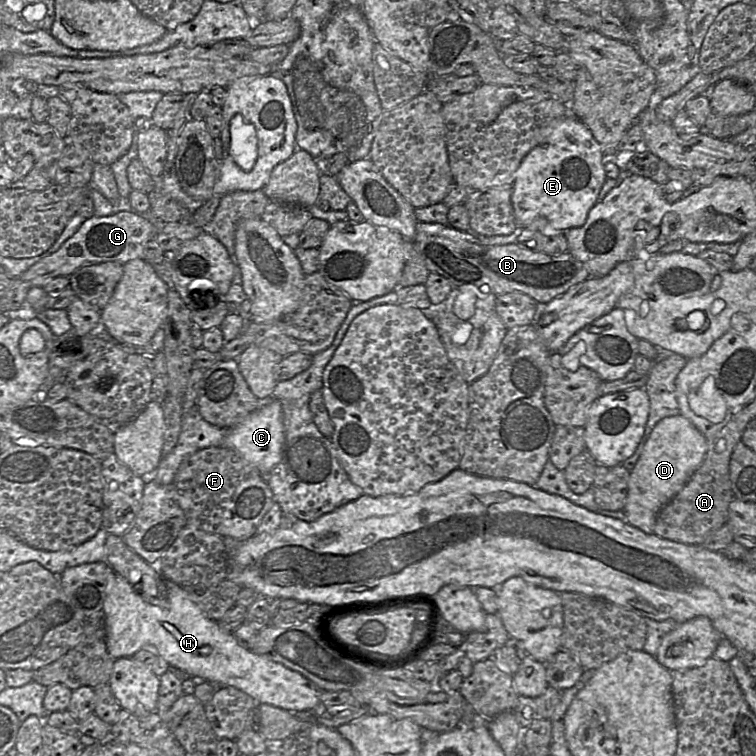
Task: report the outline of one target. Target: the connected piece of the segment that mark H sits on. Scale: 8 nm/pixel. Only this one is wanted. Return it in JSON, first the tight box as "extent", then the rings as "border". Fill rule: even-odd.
{"extent":[103,572,325,712],"border":[[[115,572],[114,583],[103,605],[107,650],[114,659],[131,658],[136,652],[146,650],[163,658],[170,669],[187,673],[195,681],[234,687],[251,696],[258,704],[269,704],[289,712],[314,712],[325,708],[321,704],[323,690],[314,683],[299,672],[242,647],[231,632],[225,631],[218,622],[209,619],[190,600],[185,590],[168,580],[165,580],[165,584],[167,587],[165,598],[149,597],[146,600],[146,596],[138,588],[139,582],[134,587],[127,579]]]}

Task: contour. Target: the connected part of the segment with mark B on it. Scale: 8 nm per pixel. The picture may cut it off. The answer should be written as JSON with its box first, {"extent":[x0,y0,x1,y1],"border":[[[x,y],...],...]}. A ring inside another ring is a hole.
{"extent":[413,221,590,304],"border":[[[418,221],[413,244],[429,272],[446,278],[453,288],[474,285],[480,287],[482,292],[491,292],[497,296],[521,292],[538,304],[548,303],[590,277],[569,251],[550,255],[518,243],[485,245],[449,224]]]}

